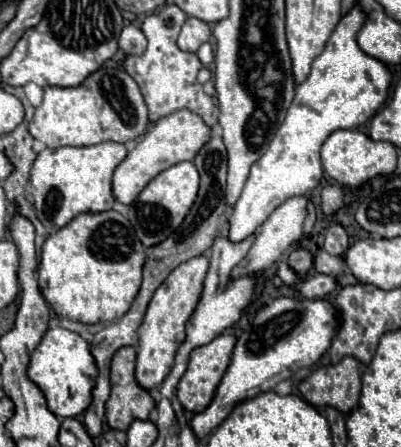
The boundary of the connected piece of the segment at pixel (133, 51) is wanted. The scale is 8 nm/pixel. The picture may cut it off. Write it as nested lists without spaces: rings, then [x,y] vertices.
[[[127,25],[119,37],[119,47],[125,55],[143,55],[147,49],[147,39],[139,27]]]

